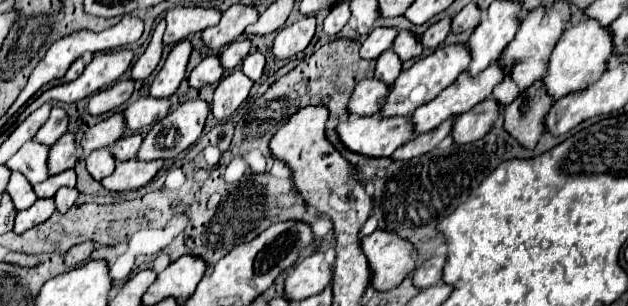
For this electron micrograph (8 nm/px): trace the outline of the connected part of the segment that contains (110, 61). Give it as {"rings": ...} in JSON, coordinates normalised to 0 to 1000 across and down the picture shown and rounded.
{"rings":[[[209,163],[151,176],[151,190],[139,209],[139,222],[132,229],[132,242],[123,261],[116,261],[110,275],[84,281],[75,301],[68,301],[56,333],[49,333],[37,359],[37,386],[43,386],[49,366],[56,366],[72,333],[94,327],[94,333],[119,340],[119,333],[126,333],[126,327],[164,294],[167,281],[180,275],[205,222],[209,196],[212,196],[212,170]]]}

